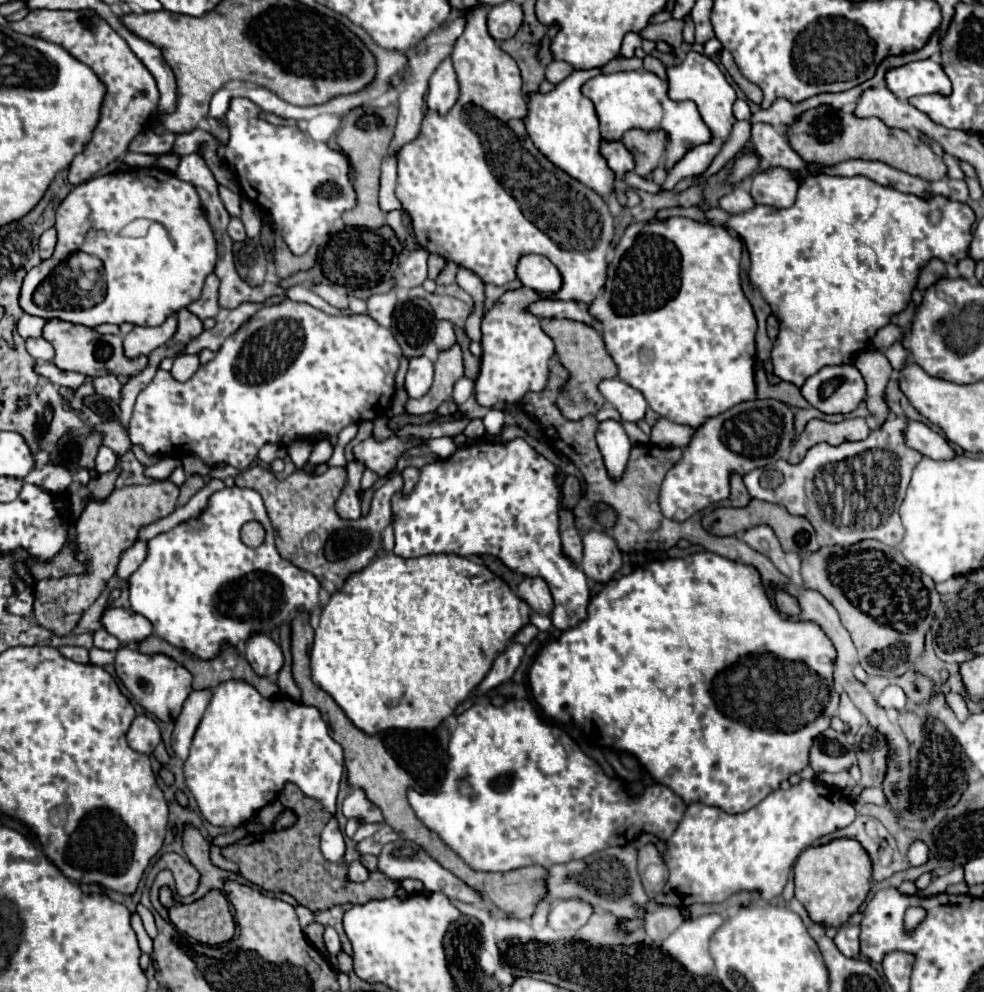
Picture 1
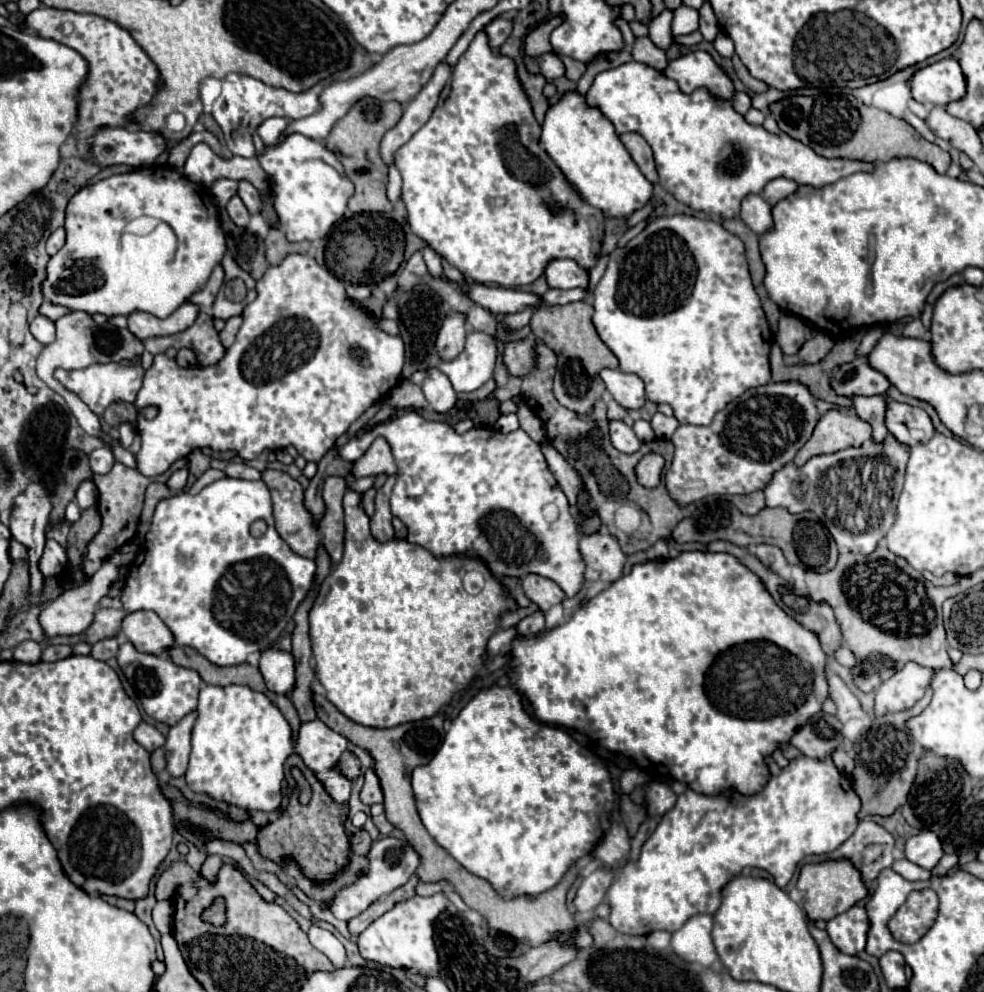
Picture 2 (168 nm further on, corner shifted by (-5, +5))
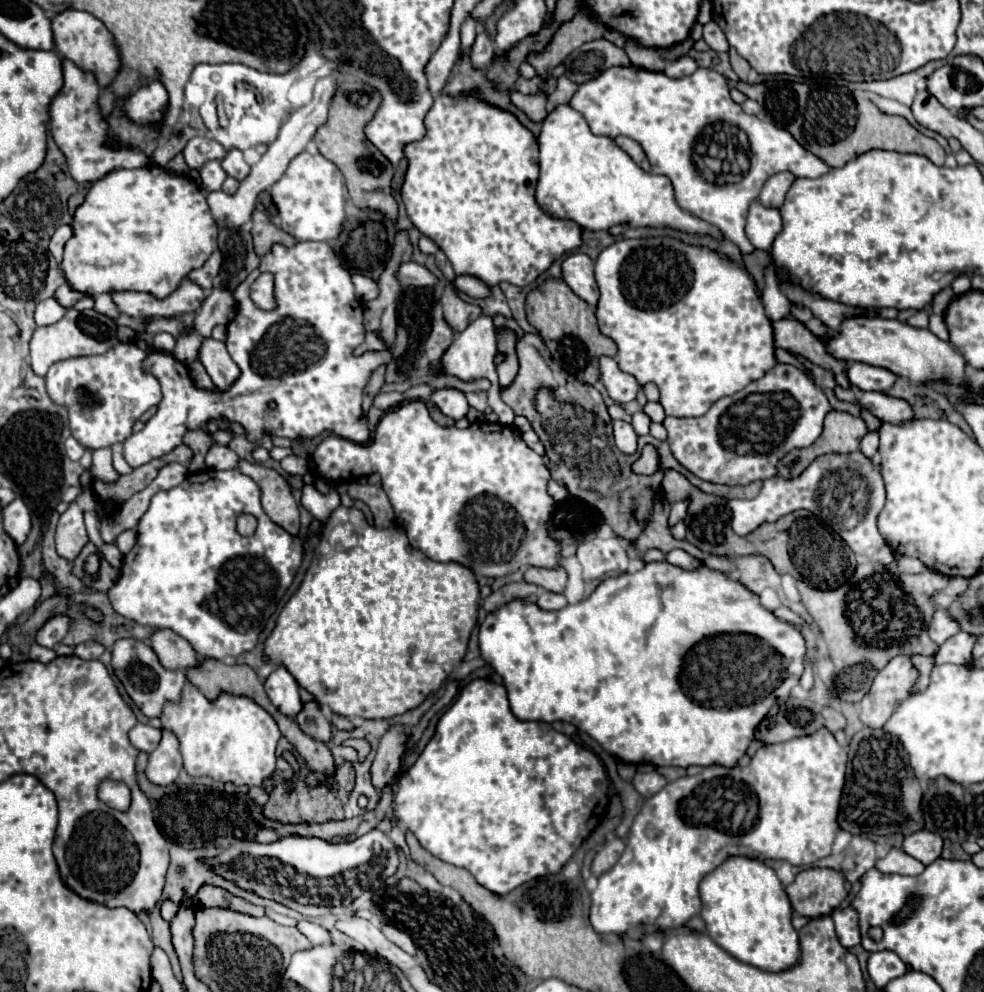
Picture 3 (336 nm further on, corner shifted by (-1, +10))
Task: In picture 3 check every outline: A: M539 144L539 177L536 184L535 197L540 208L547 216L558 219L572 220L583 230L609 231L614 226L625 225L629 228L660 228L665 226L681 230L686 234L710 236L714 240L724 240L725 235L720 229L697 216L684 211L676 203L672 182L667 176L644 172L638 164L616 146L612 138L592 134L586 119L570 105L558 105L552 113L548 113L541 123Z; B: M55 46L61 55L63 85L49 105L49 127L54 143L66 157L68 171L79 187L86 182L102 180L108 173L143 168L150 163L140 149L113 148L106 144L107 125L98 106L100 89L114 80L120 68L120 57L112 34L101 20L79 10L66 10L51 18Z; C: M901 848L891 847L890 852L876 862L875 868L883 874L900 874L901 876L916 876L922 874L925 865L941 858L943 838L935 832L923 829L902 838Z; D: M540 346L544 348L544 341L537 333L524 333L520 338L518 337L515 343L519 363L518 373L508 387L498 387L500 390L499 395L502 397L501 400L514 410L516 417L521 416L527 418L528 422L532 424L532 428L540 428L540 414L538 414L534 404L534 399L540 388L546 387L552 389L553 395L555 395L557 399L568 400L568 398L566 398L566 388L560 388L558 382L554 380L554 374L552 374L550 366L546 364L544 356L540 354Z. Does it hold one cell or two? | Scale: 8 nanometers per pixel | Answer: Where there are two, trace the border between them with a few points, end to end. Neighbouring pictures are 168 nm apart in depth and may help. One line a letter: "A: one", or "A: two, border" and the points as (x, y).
A: one
B: two, border (61, 57), (71, 59), (85, 70), (90, 71), (101, 87)
C: two, border (901, 848), (913, 856), (925, 864)
D: one

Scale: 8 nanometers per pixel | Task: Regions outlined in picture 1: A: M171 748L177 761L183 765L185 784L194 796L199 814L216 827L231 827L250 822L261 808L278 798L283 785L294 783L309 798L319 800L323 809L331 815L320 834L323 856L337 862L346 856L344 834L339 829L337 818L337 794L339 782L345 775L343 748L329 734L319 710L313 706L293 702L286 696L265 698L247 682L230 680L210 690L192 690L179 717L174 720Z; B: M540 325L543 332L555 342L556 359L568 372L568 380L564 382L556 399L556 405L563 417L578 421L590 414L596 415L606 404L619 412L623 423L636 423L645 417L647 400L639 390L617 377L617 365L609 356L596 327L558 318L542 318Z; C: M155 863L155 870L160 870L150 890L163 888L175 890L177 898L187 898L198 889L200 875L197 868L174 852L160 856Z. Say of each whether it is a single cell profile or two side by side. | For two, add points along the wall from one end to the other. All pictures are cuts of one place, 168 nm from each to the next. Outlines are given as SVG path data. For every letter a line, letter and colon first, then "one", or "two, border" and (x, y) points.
A: two, border (211, 691), (206, 707), (192, 735), (188, 755), (183, 763)
B: two, border (616, 377), (606, 378), (597, 386), (606, 403)
C: two, border (160, 871), (163, 868), (167, 868), (171, 872), (175, 889)

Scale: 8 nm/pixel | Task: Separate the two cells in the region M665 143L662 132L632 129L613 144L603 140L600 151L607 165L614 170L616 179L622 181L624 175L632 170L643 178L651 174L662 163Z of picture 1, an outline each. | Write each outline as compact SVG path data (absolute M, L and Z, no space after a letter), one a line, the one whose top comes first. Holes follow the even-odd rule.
M632 129L622 135L620 142L632 154L633 170L638 176L647 177L662 163L666 143L662 132Z
M603 140L600 151L606 158L607 165L614 170L618 181L622 181L624 175L633 170L632 154L624 149L622 142L615 141L615 143L609 144L608 141Z

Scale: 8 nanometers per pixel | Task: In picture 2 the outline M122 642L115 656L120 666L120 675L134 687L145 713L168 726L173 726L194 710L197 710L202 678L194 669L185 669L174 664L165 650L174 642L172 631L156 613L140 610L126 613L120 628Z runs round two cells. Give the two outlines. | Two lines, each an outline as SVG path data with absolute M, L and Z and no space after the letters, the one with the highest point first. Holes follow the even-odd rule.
M149 610L126 613L121 622L120 636L141 653L153 655L161 655L175 644L172 631Z
M122 639L117 656L120 675L134 687L145 713L168 726L173 726L194 710L197 710L199 692L203 688L202 678L194 669L185 669L174 664L167 654L153 655L136 650L130 641Z

